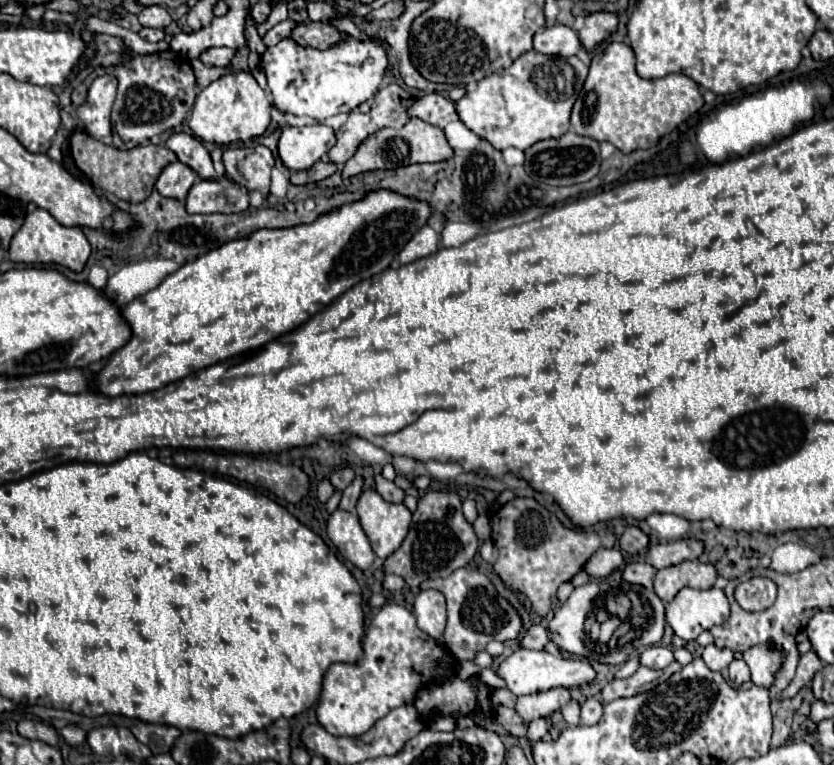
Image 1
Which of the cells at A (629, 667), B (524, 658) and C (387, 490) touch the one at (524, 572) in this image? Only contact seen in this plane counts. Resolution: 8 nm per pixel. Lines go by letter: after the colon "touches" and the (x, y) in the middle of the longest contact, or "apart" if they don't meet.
A: apart
B: apart
C: apart

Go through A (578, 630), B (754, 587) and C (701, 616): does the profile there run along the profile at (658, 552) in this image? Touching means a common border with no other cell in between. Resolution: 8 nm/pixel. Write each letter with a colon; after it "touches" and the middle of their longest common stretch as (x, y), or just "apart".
A: apart
B: apart
C: apart

